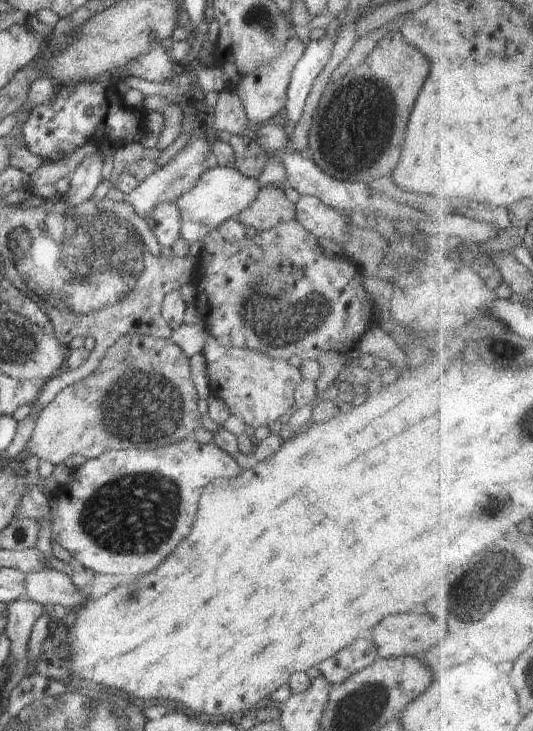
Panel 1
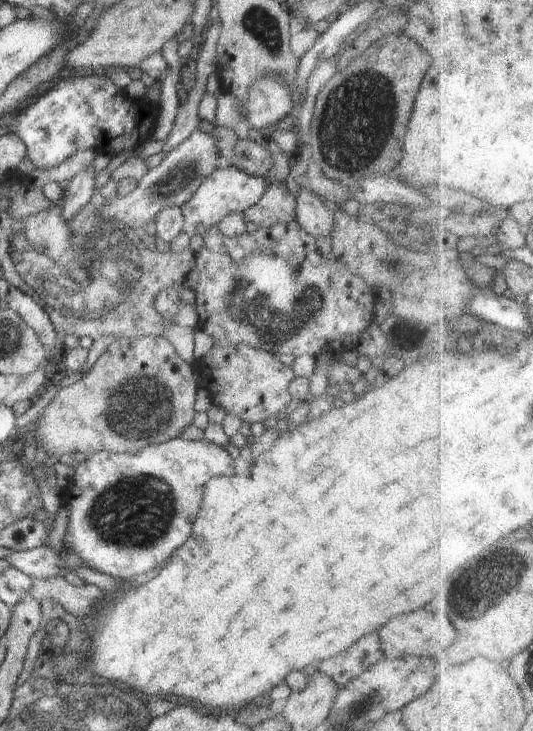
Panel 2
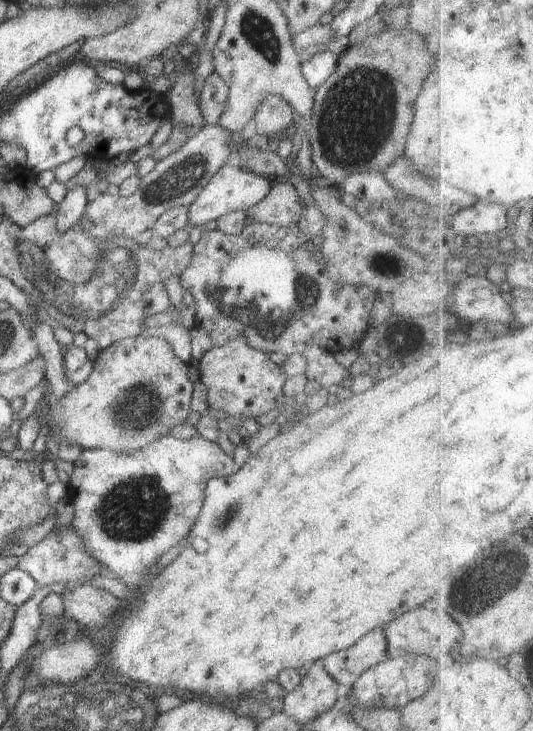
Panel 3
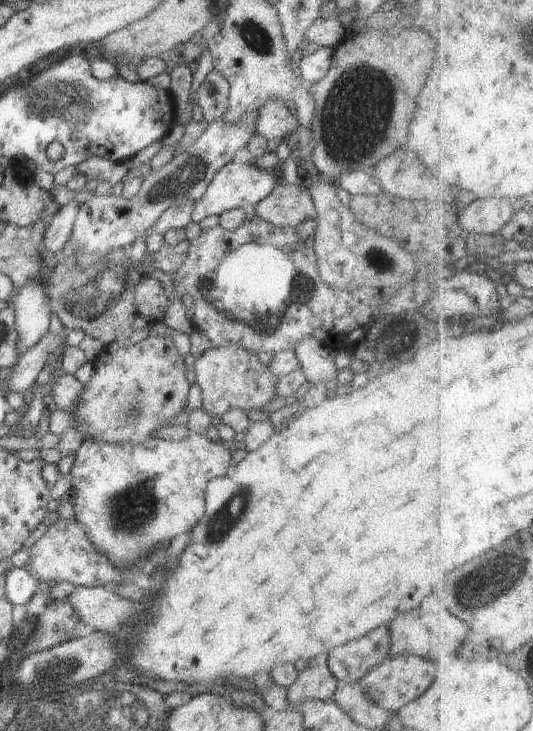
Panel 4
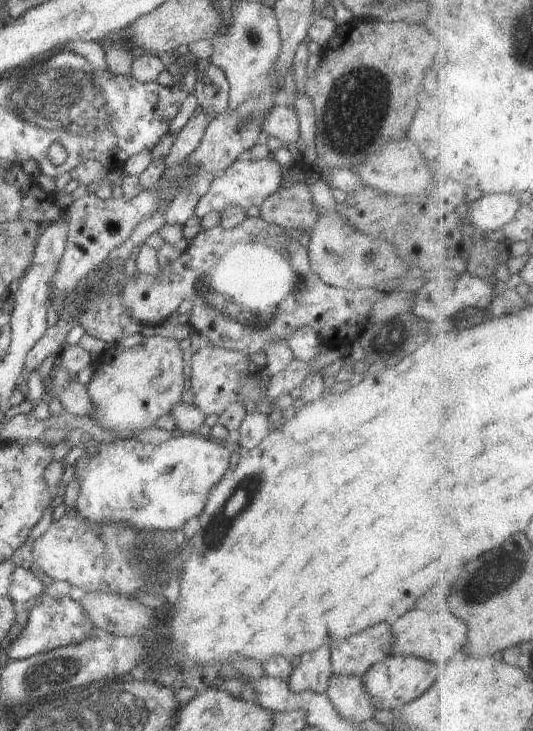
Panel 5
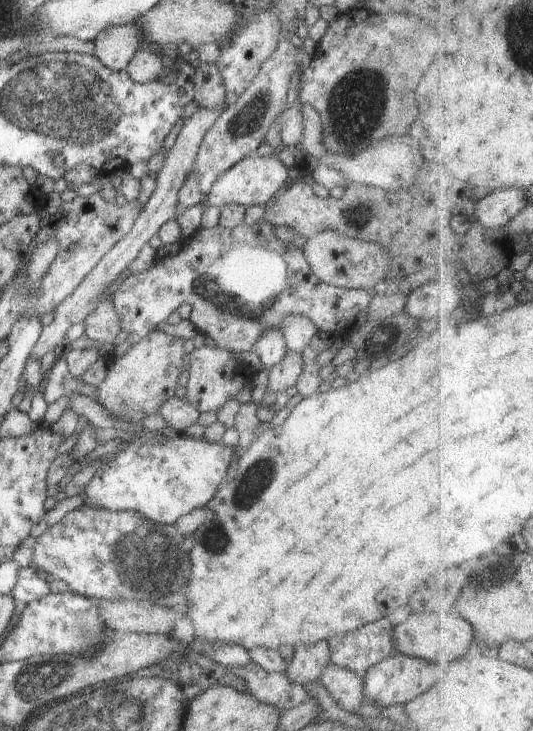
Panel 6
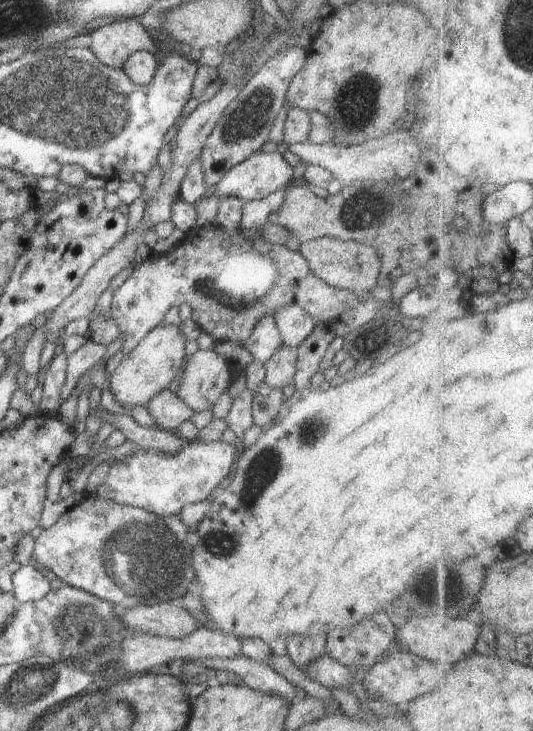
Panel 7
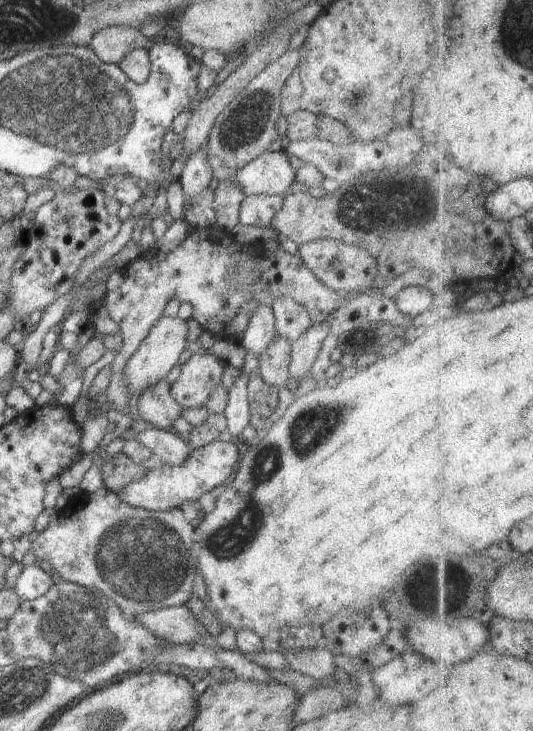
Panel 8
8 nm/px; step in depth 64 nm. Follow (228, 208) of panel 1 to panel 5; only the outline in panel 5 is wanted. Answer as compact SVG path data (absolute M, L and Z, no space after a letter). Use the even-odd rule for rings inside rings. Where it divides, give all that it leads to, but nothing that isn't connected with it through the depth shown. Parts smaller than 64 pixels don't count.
M251 159L234 162L222 172L222 175L214 178L208 193L199 198L196 208L194 208L194 214L202 219L210 212L221 214L226 208L239 207L247 210L252 206L258 207L285 184L285 175L286 169L283 169L274 159Z

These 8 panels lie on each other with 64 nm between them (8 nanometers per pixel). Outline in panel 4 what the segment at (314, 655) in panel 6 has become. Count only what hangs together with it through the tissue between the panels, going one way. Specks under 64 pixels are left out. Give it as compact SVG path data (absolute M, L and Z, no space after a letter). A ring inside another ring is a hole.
M321 652L307 661L306 667L298 671L296 680L287 688L287 699L292 711L299 712L299 704L308 699L334 701L338 680L329 669L327 654Z

